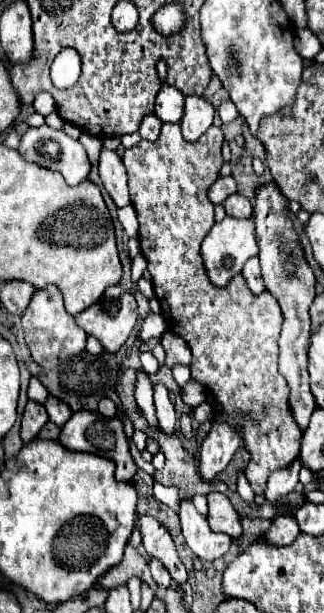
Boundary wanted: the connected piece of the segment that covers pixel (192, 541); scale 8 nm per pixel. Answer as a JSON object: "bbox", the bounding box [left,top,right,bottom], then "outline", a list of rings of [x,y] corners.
{"bbox":[179,498,231,560],"outline":[[[191,498],[181,500],[181,512],[179,512],[179,520],[181,520],[181,528],[183,528],[183,536],[187,546],[203,560],[219,560],[227,554],[229,546],[231,546],[231,538],[227,534],[219,534],[213,532],[207,524],[207,520],[197,514]]]}

